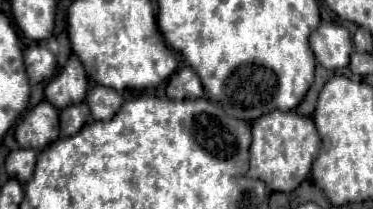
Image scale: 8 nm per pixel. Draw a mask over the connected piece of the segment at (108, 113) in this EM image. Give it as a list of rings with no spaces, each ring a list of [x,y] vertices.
[[[92,86],[86,96],[86,102],[94,120],[110,120],[118,114],[122,106],[122,96],[106,86]]]

